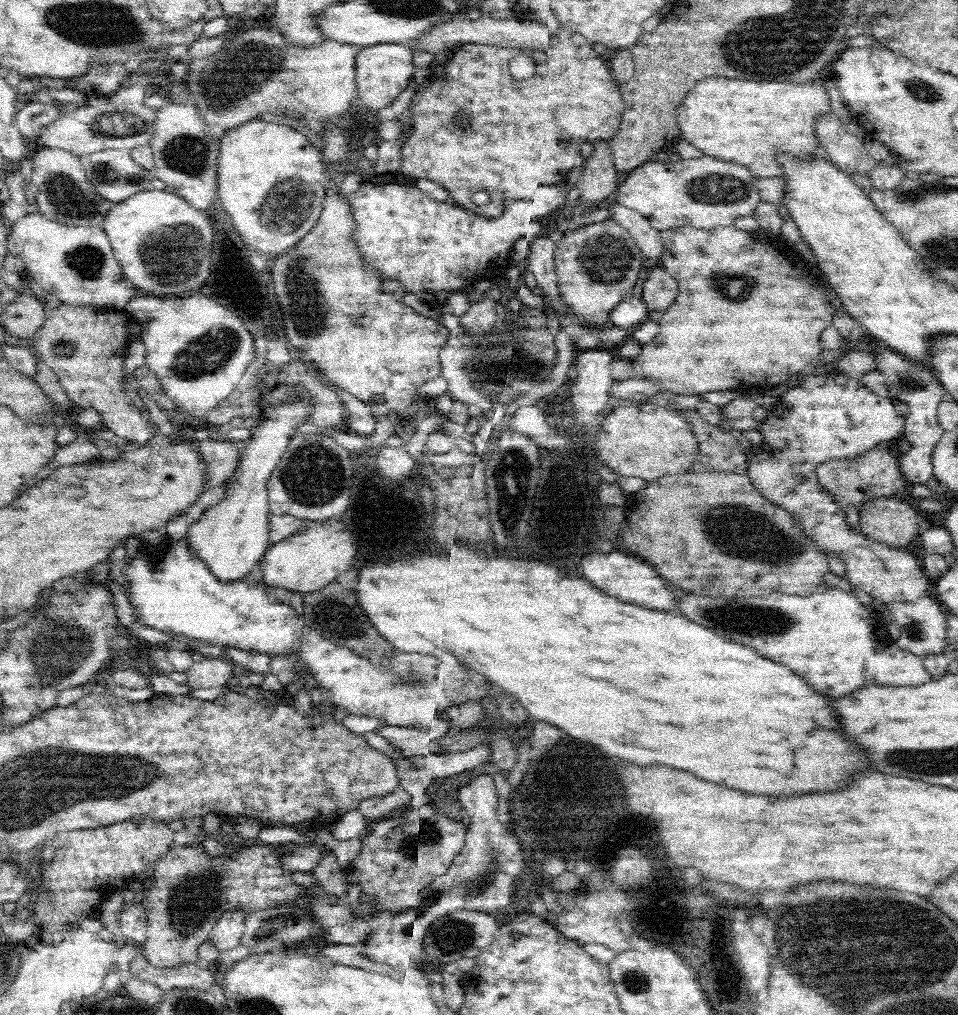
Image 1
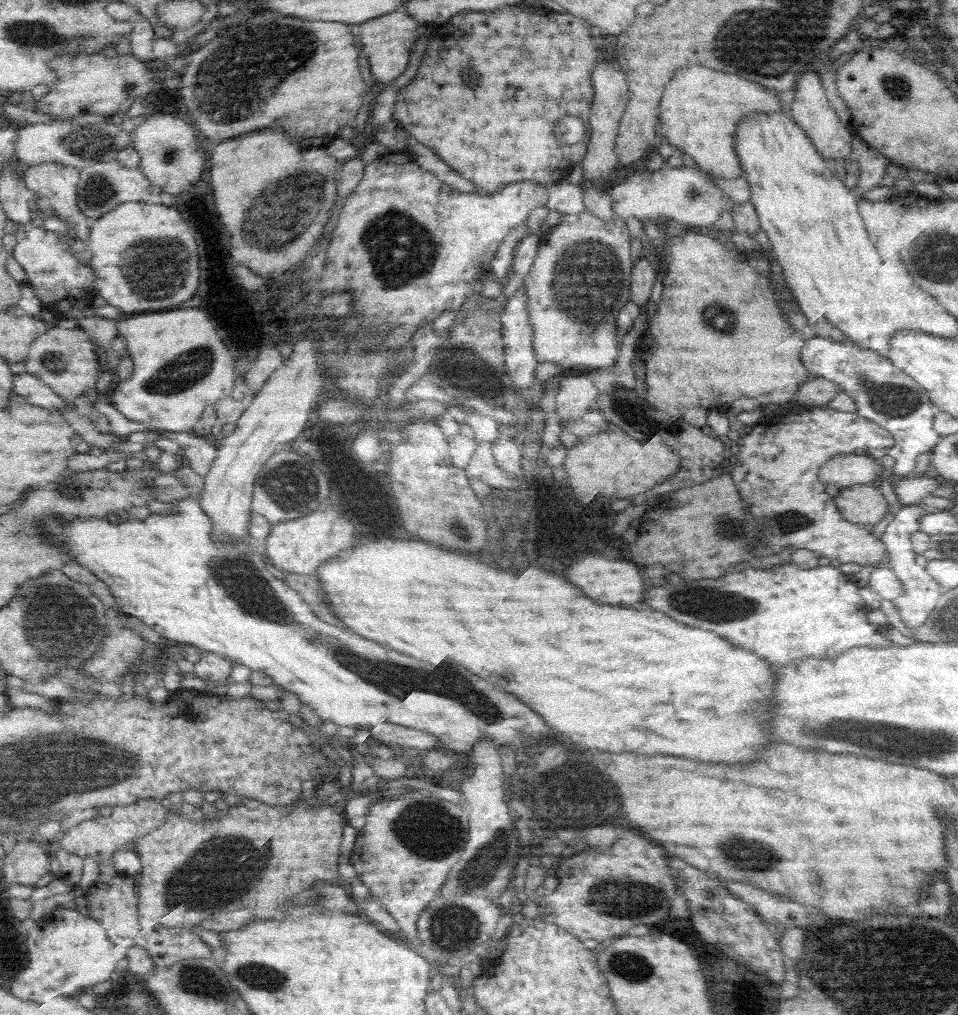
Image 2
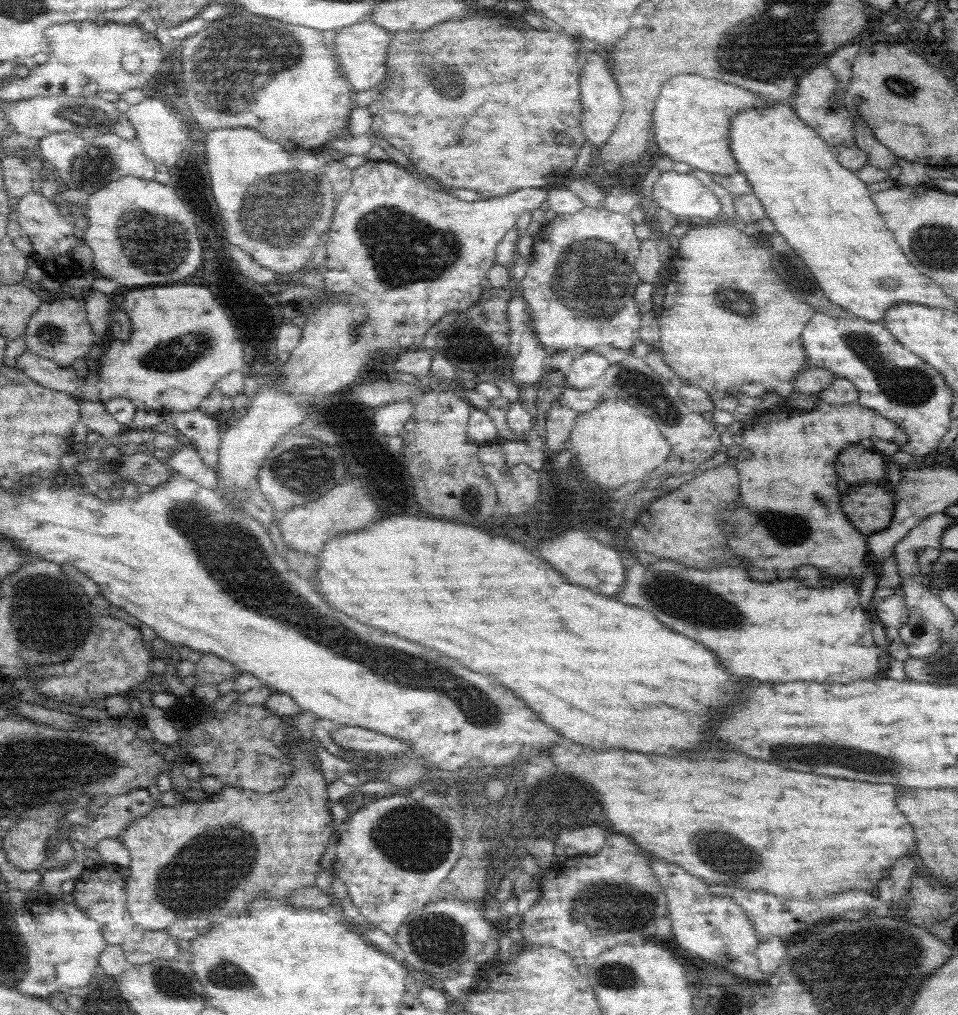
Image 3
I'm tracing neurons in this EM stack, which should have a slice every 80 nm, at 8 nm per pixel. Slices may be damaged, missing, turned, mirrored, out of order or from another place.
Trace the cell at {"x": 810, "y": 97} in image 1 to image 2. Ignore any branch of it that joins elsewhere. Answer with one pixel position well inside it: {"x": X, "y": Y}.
{"x": 698, "y": 108}

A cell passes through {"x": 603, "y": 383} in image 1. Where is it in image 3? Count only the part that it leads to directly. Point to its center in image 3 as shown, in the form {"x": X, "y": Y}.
{"x": 590, "y": 367}

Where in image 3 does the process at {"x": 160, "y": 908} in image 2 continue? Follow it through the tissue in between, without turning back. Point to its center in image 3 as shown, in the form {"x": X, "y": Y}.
{"x": 181, "y": 859}

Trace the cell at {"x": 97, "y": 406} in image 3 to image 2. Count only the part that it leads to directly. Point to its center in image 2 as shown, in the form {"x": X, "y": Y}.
{"x": 90, "y": 432}

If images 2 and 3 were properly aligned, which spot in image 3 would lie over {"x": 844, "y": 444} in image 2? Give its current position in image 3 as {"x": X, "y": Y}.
{"x": 856, "y": 439}

